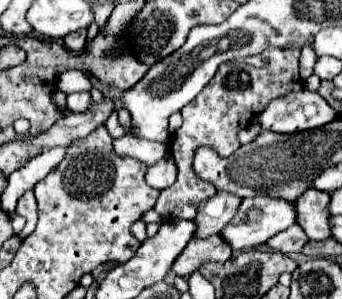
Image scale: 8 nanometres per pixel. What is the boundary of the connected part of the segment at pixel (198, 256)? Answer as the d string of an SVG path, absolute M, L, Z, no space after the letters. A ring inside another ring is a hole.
M216 234L210 236L206 240L190 240L190 244L186 246L186 252L182 252L182 256L178 256L178 260L174 262L172 272L188 278L192 272L196 272L204 262L226 262L232 258L232 250L230 246Z

